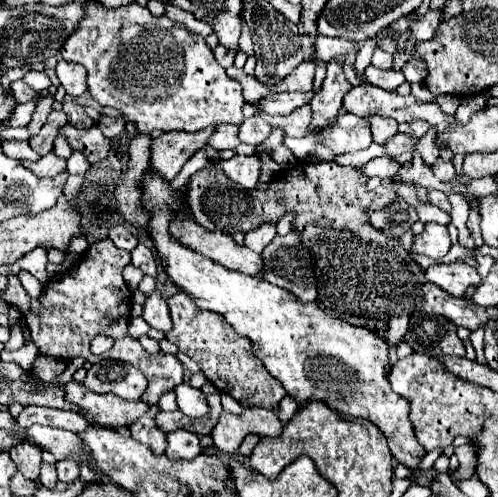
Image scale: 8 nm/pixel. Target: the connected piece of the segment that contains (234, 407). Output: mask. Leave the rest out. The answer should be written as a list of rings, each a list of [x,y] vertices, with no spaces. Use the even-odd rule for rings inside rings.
[[[221,393],[221,403],[224,410],[229,410],[232,414],[240,415],[243,408],[231,395],[228,393]]]

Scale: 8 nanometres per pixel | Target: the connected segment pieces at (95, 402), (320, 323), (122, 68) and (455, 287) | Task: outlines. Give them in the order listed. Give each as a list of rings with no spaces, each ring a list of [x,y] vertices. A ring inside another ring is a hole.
[[[70,381],[62,389],[66,393],[66,401],[76,405],[78,413],[84,415],[88,423],[98,423],[102,427],[128,427],[148,411],[148,403],[144,401],[124,401],[112,393],[100,395],[88,391],[78,381]]]
[[[144,175],[144,207],[152,211],[150,237],[154,241],[158,257],[162,259],[162,267],[166,269],[170,279],[186,295],[190,295],[200,309],[208,309],[208,311],[216,311],[224,315],[224,319],[236,329],[238,335],[248,337],[254,343],[252,345],[254,355],[264,363],[268,373],[284,385],[286,393],[300,407],[310,401],[322,401],[322,403],[328,403],[332,411],[344,417],[368,419],[386,435],[390,451],[396,457],[396,461],[408,467],[412,473],[416,473],[420,469],[420,461],[424,459],[426,451],[416,441],[414,427],[408,419],[408,399],[396,395],[388,383],[388,345],[386,341],[378,333],[366,327],[356,327],[342,319],[330,317],[316,303],[302,303],[296,295],[292,295],[290,291],[282,287],[270,285],[268,281],[262,281],[258,277],[248,277],[244,273],[228,271],[226,267],[220,267],[212,259],[176,243],[176,239],[172,239],[172,235],[168,233],[168,223],[172,219],[172,211],[176,211],[178,201],[180,201],[180,193],[174,193],[170,189],[170,183],[160,179],[160,175]]]
[[[86,3],[86,15],[76,31],[68,35],[60,53],[62,59],[80,63],[88,69],[88,91],[100,103],[114,107],[120,115],[136,125],[138,133],[160,131],[200,131],[210,125],[240,125],[244,121],[242,85],[226,75],[226,69],[218,65],[212,49],[202,35],[176,25],[166,15],[154,17],[146,7],[130,3],[128,7],[100,7],[100,3]]]
[[[456,259],[452,263],[436,263],[424,271],[428,283],[438,285],[452,297],[462,297],[472,283],[480,283],[482,277],[466,261]]]

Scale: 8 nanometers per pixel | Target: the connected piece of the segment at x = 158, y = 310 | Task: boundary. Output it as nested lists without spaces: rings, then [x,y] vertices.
[[[154,291],[154,295],[150,295],[144,303],[144,311],[142,311],[142,319],[162,331],[162,333],[168,333],[172,329],[172,319],[170,319],[170,311],[168,311],[168,305],[166,301],[162,299],[162,295],[158,291]]]

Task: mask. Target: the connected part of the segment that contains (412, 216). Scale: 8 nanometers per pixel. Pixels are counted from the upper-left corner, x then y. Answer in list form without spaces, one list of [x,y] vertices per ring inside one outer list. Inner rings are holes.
[[[398,193],[392,207],[386,207],[384,211],[368,211],[368,223],[372,223],[376,231],[384,231],[384,235],[390,239],[400,239],[406,231],[412,229],[416,219],[416,209],[412,209],[410,203],[404,201]]]

